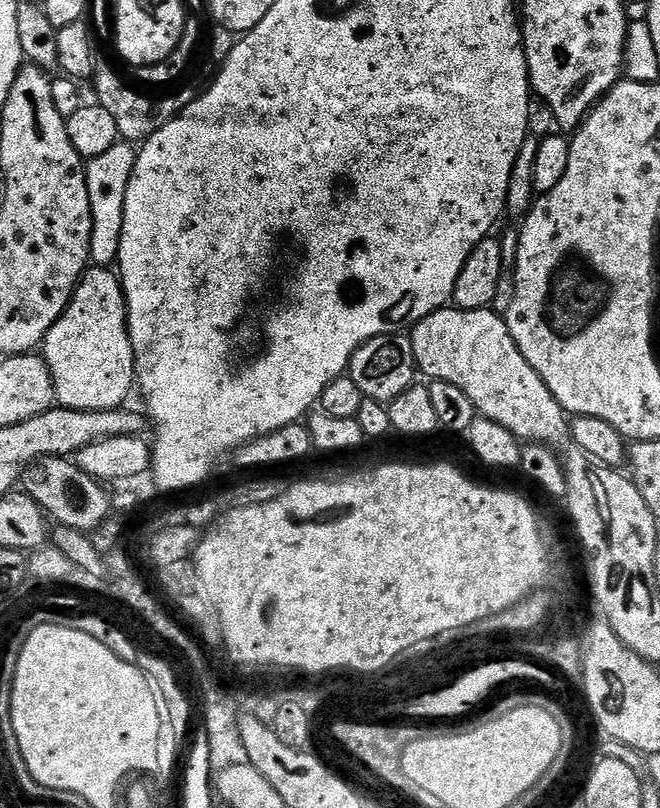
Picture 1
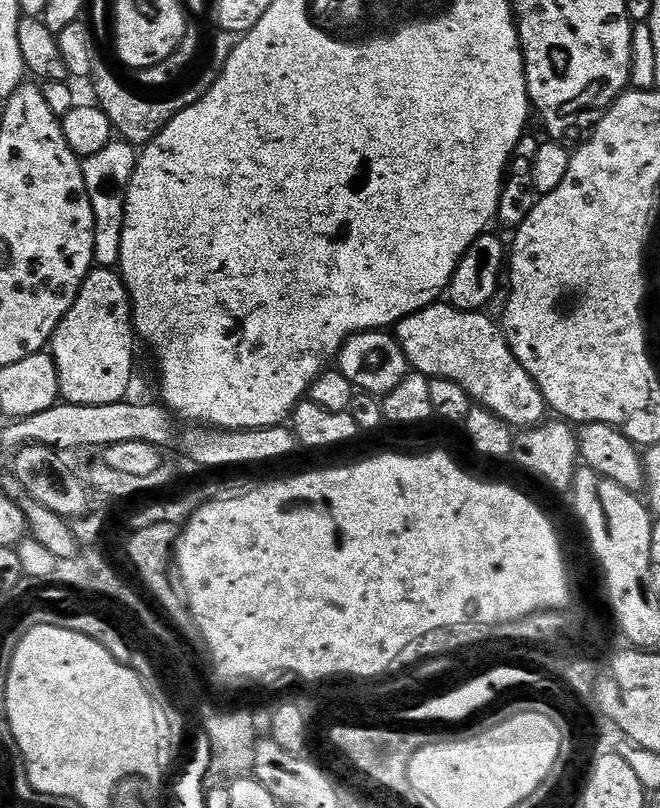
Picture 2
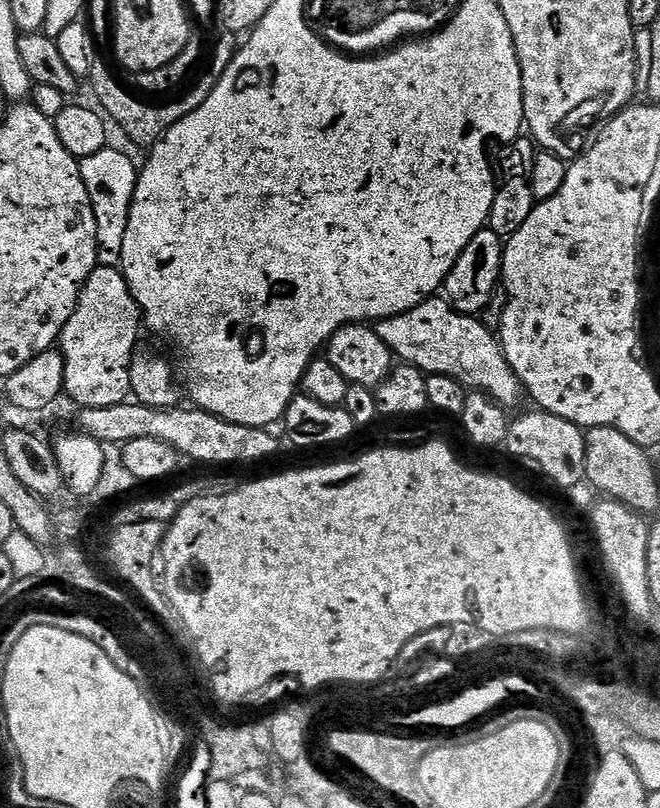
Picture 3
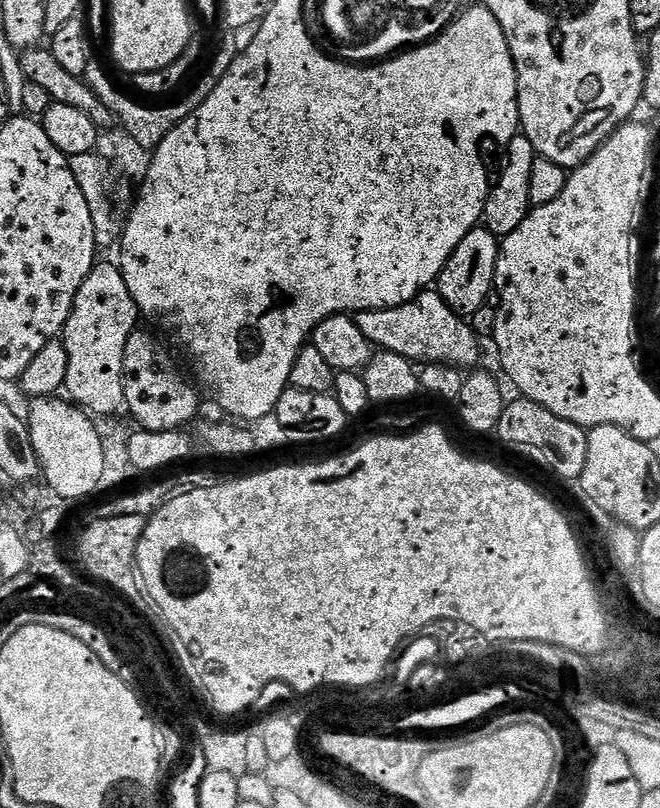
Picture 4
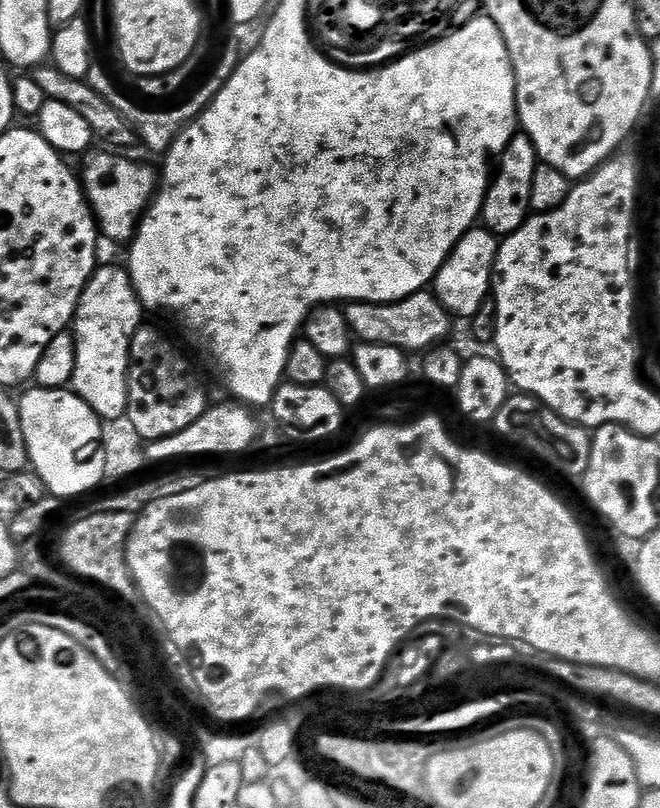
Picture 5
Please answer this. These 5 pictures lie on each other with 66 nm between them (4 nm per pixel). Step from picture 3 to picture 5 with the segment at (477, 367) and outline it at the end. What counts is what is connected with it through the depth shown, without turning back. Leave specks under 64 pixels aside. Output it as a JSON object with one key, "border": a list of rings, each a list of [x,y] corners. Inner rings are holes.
{"border":[[[435,291],[415,292],[410,298],[402,298],[393,304],[371,304],[354,300],[343,305],[344,317],[353,337],[360,342],[378,342],[386,346],[398,346],[409,354],[420,354],[435,348],[448,336],[454,324],[453,317],[440,305]]]}

